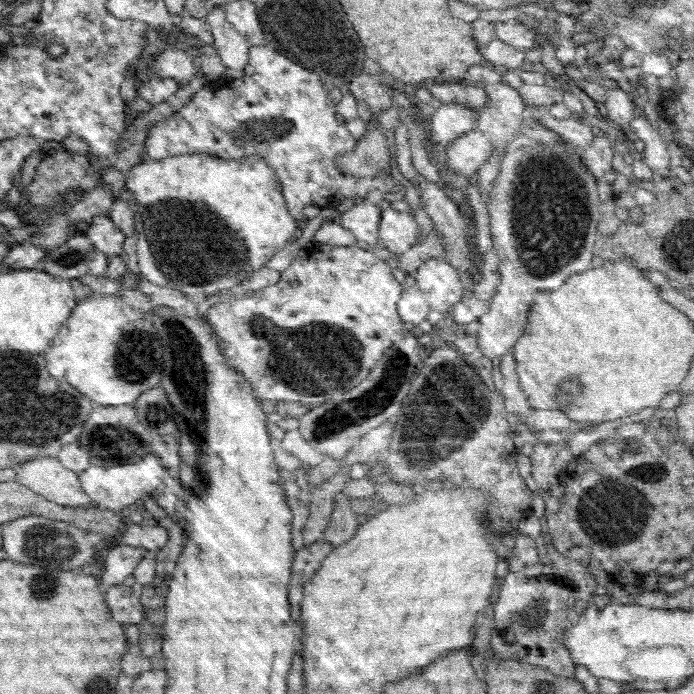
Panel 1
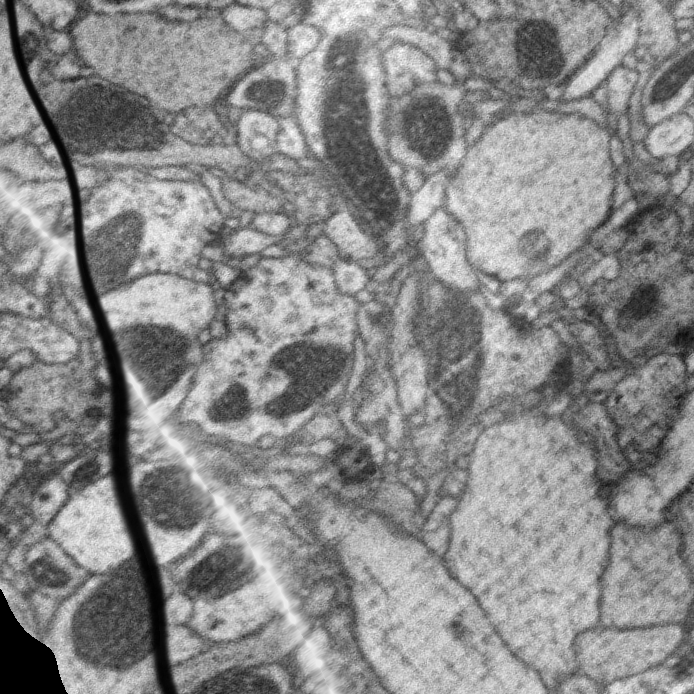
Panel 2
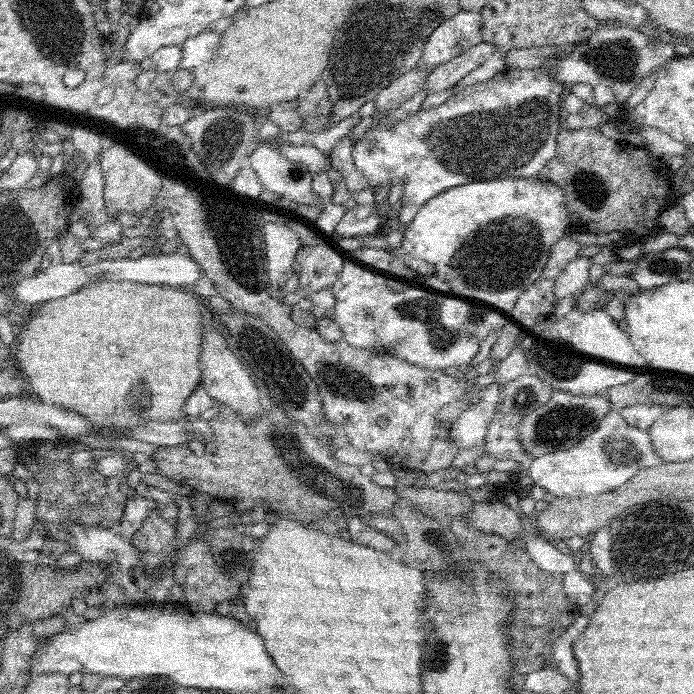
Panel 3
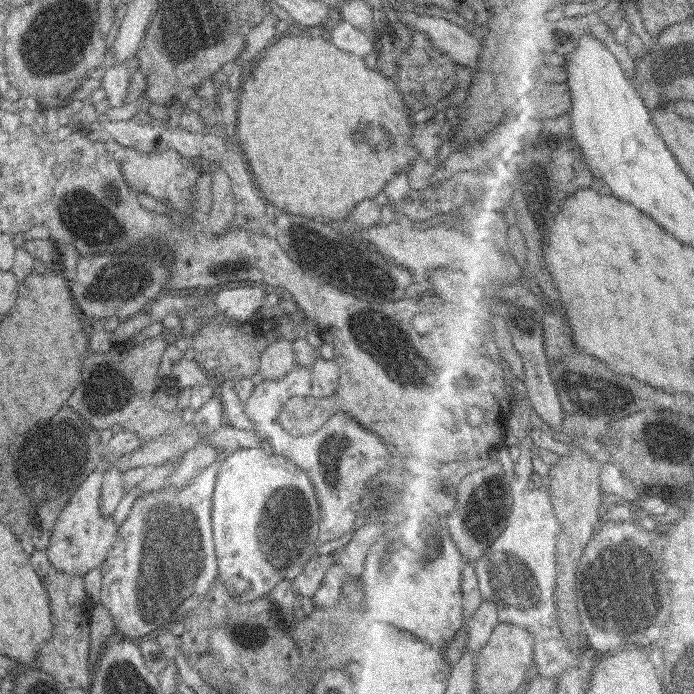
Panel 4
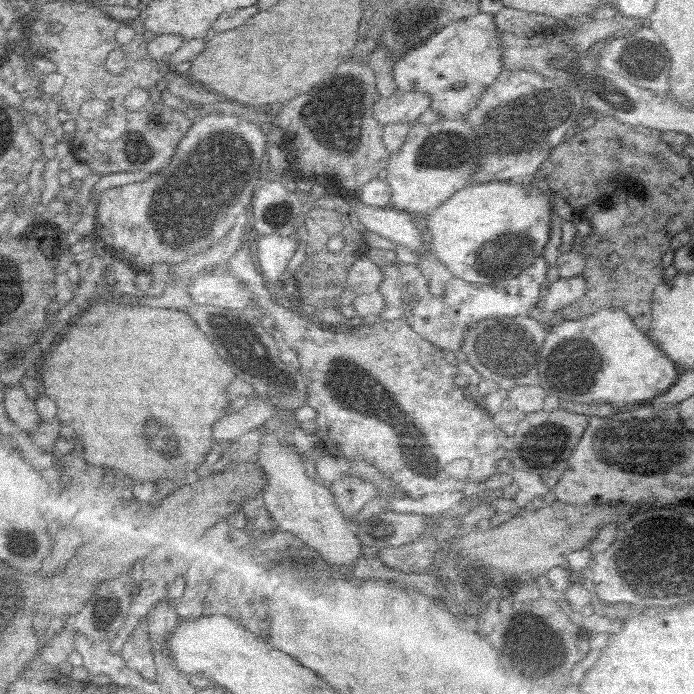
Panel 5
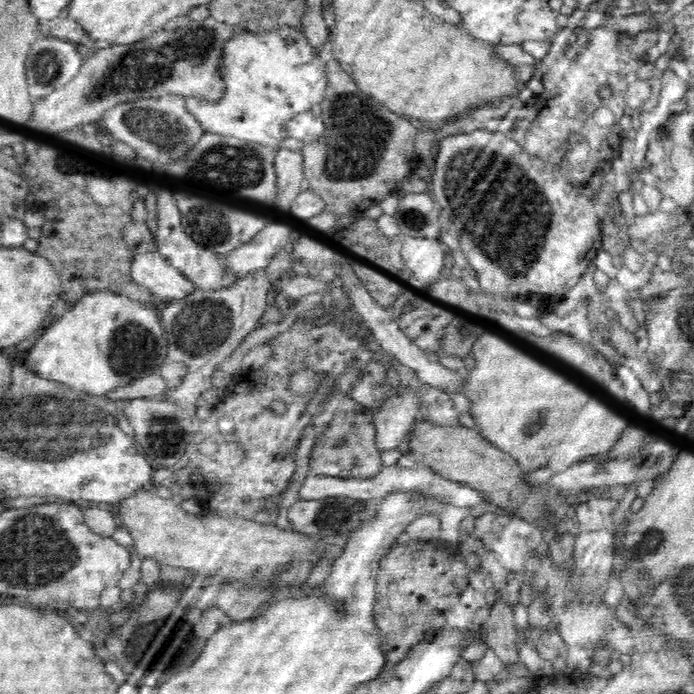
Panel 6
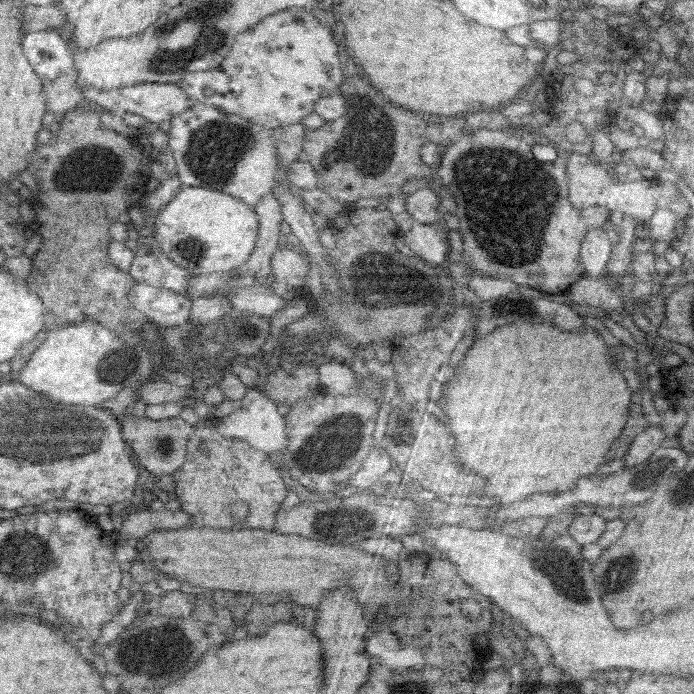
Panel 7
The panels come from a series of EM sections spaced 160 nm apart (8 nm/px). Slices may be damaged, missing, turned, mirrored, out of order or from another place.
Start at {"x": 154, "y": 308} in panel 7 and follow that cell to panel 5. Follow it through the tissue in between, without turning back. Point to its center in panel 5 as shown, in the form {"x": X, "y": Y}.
{"x": 566, "y": 291}

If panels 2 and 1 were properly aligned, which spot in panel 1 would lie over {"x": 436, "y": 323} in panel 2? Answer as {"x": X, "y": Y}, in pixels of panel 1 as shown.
{"x": 436, "y": 395}

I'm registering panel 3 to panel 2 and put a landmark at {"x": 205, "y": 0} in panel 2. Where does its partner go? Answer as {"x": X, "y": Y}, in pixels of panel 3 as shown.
{"x": 213, "y": 17}

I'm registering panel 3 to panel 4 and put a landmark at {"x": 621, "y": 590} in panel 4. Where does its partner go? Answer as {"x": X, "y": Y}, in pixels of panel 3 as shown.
{"x": 657, "y": 542}

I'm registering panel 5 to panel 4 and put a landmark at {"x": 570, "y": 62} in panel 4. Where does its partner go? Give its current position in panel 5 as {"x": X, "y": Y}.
{"x": 119, "y": 625}

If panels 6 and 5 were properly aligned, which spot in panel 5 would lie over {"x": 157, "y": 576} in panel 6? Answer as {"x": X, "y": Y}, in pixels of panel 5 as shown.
{"x": 547, "y": 585}

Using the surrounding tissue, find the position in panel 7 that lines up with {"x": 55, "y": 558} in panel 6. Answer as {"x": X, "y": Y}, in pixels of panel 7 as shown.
{"x": 53, "y": 563}

